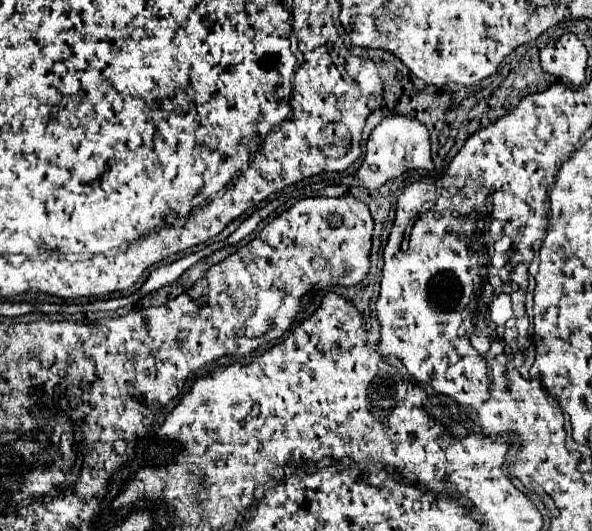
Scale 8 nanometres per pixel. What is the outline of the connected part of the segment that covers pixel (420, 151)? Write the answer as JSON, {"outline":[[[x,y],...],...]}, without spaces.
{"outline":[[[407,115],[385,117],[367,139],[367,153],[359,171],[355,173],[355,183],[367,189],[375,189],[409,169],[433,169],[429,129],[421,121],[411,119]]]}

